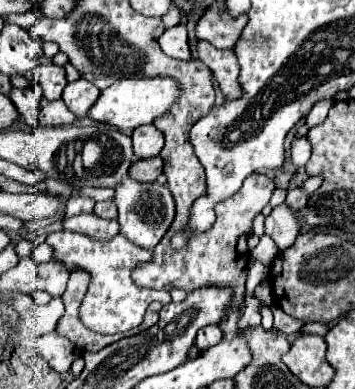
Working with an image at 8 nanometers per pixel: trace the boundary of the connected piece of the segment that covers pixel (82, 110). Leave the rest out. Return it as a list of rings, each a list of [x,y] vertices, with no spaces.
[[[79,79],[79,81],[73,81],[65,87],[63,91],[63,101],[67,103],[67,107],[75,113],[77,119],[85,117],[89,113],[89,109],[95,105],[95,101],[99,99],[99,89],[85,81],[85,79]]]

